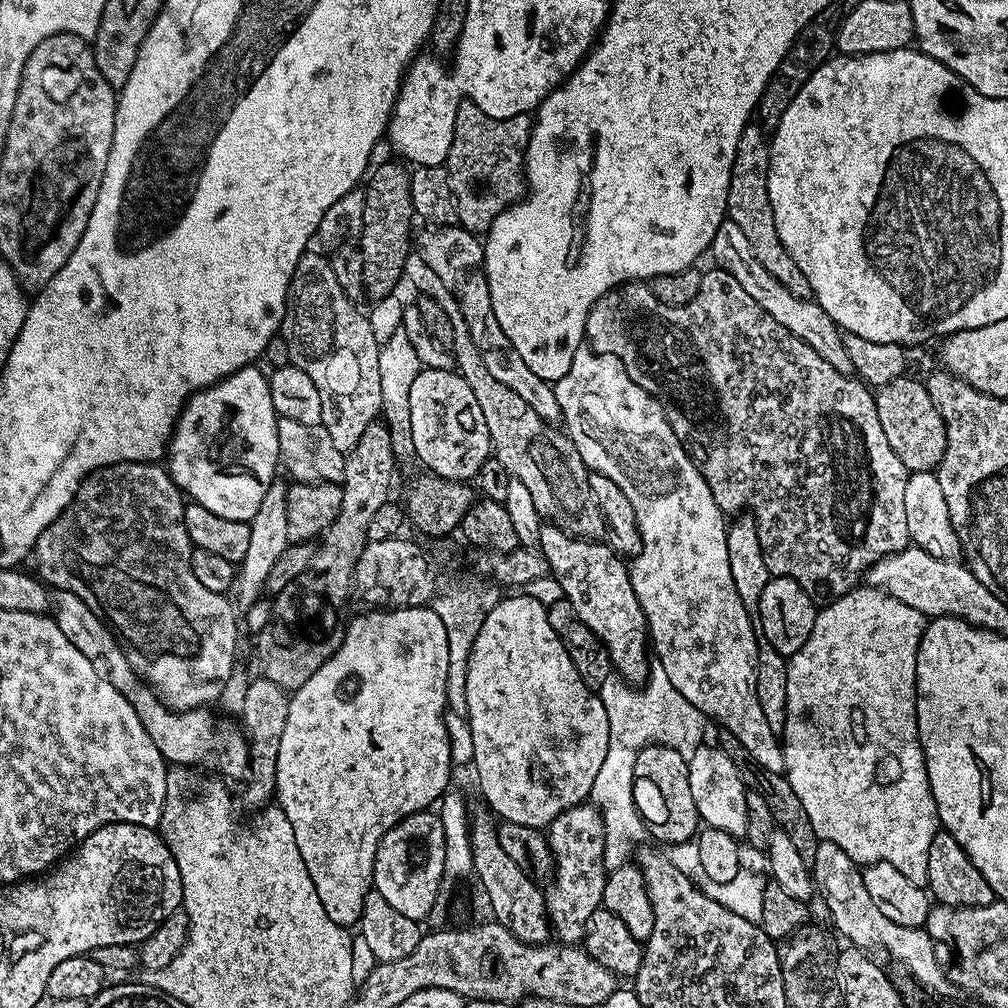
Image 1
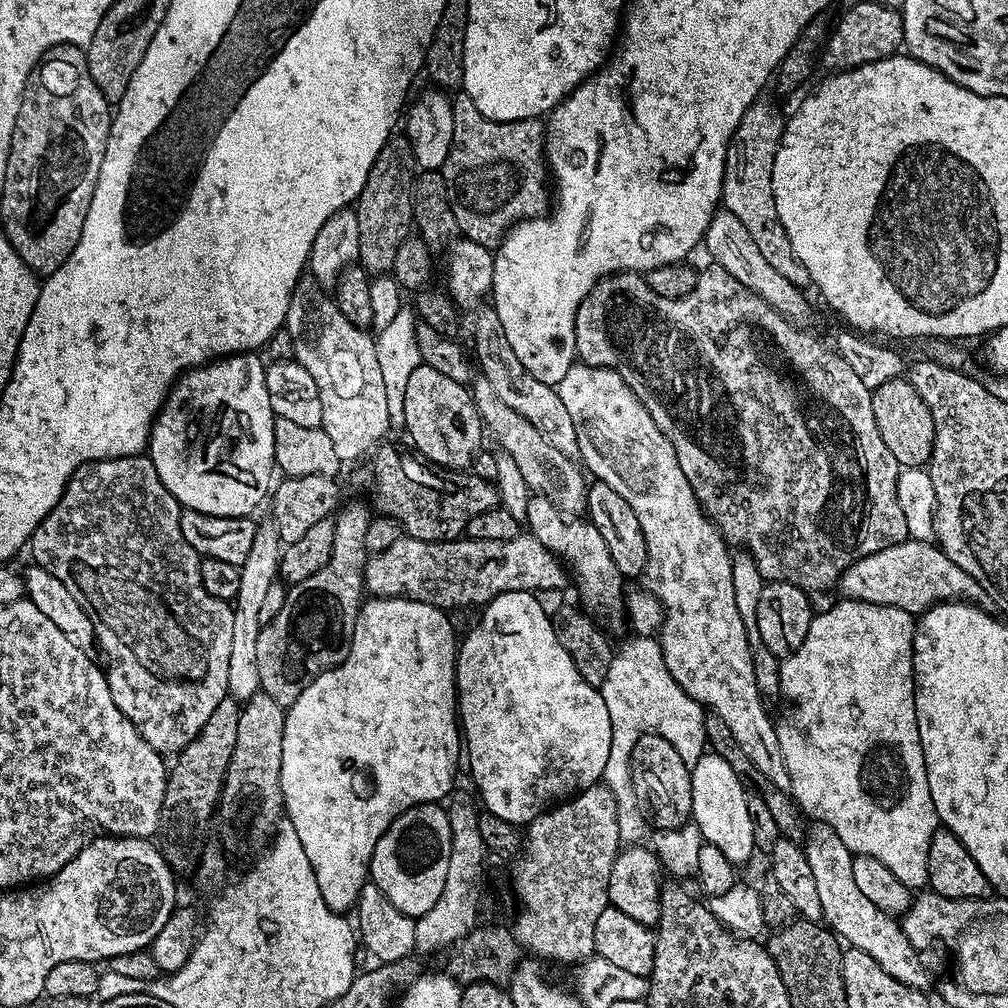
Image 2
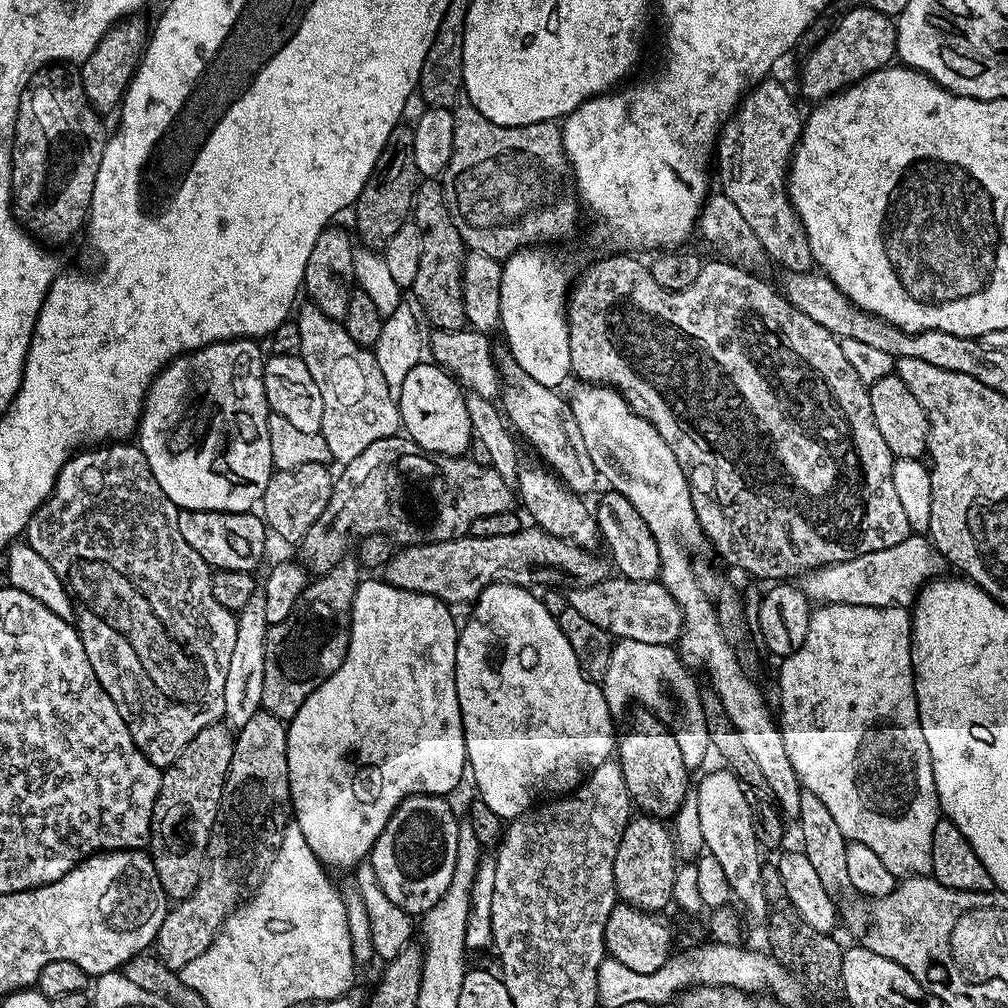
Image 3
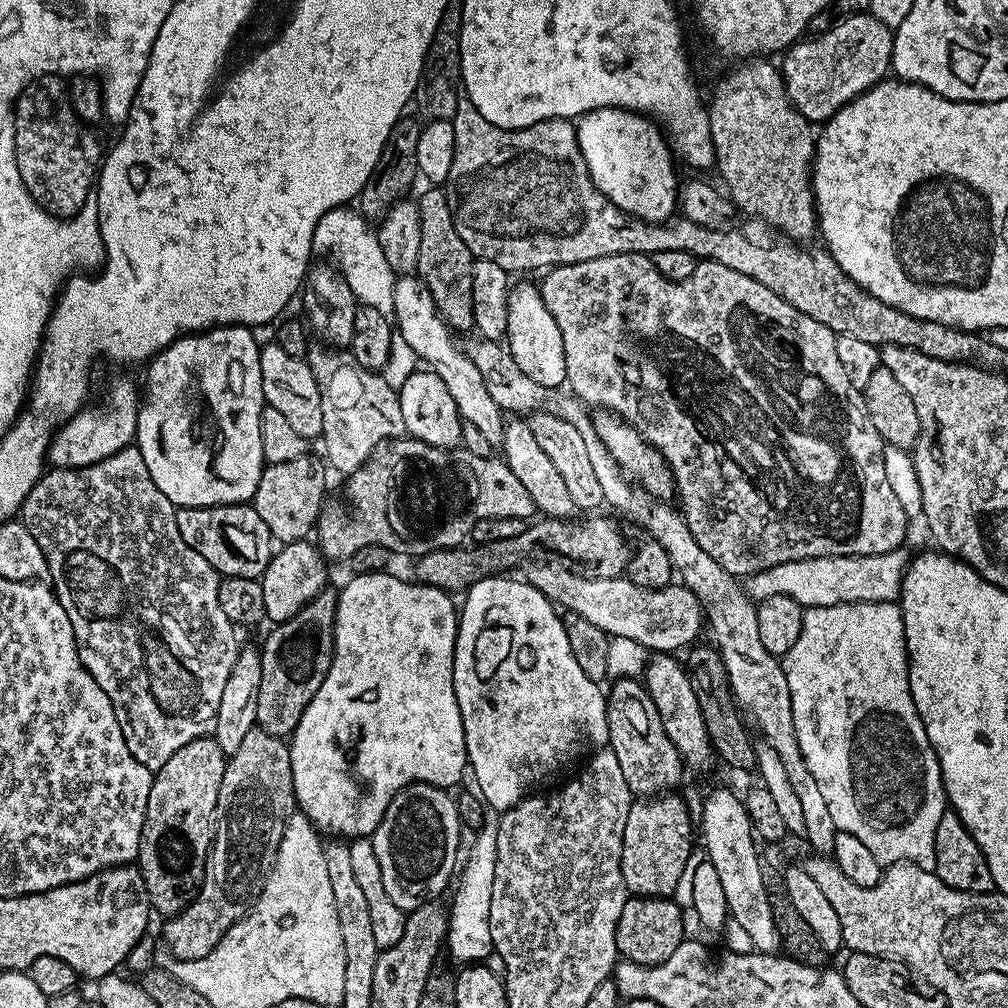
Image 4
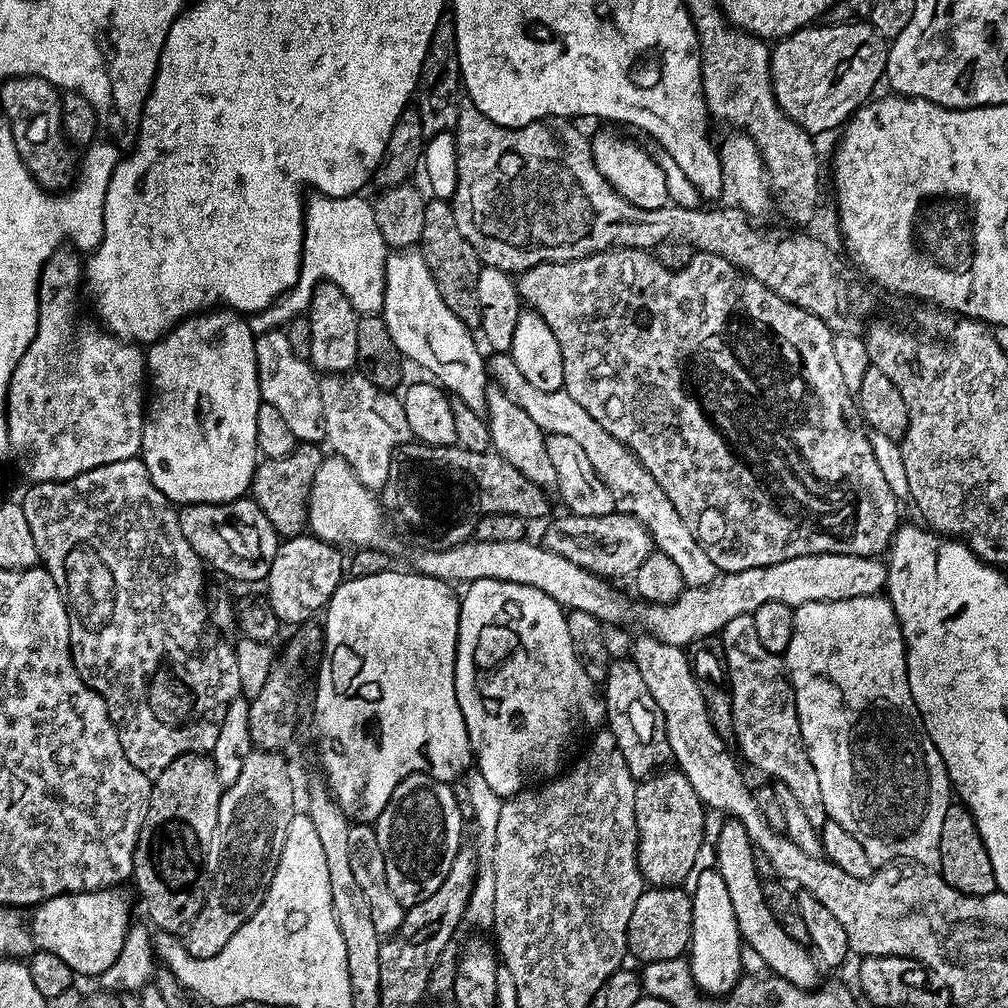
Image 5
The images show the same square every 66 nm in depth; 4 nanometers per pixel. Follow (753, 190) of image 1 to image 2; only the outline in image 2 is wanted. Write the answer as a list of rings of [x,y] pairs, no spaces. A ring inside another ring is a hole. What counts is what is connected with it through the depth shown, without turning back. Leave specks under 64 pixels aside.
[[[761,98],[750,105],[746,114],[742,114],[742,122],[738,122],[736,133],[726,150],[724,185],[720,199],[723,211],[735,214],[742,221],[742,226],[746,226],[746,231],[750,238],[754,238],[758,251],[766,257],[766,262],[770,262],[770,266],[774,266],[774,270],[778,270],[782,278],[787,278],[791,284],[804,290],[811,285],[812,279],[806,266],[797,262],[790,246],[790,238],[786,238],[786,230],[782,230],[772,189],[774,154],[780,149],[786,116],[774,105],[767,104],[766,100]]]

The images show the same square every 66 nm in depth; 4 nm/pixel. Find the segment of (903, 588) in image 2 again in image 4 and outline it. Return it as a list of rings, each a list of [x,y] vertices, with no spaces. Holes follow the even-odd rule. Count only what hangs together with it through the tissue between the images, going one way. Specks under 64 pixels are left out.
[[[903,547],[890,550],[886,554],[870,554],[869,556],[823,556],[822,558],[806,558],[798,562],[782,562],[778,566],[770,566],[761,572],[753,572],[746,580],[746,592],[753,600],[759,602],[766,598],[774,598],[774,594],[786,594],[786,598],[794,598],[794,602],[798,602],[804,609],[809,608],[825,608],[826,606],[838,606],[839,604],[861,604],[862,602],[886,602],[891,600],[893,602],[899,601],[900,587],[904,581],[904,570],[910,563],[909,553],[904,553]]]

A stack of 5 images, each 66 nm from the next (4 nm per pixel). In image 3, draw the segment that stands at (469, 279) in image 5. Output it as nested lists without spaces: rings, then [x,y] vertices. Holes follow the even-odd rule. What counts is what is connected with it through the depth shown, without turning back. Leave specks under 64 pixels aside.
[[[424,178],[417,183],[410,216],[422,234],[422,258],[418,261],[418,274],[410,282],[410,288],[416,295],[415,303],[423,319],[432,323],[433,329],[462,331],[468,322],[466,302],[462,302],[462,269],[466,249],[458,234],[458,226],[454,226],[454,218],[450,218],[444,185],[439,179]]]

